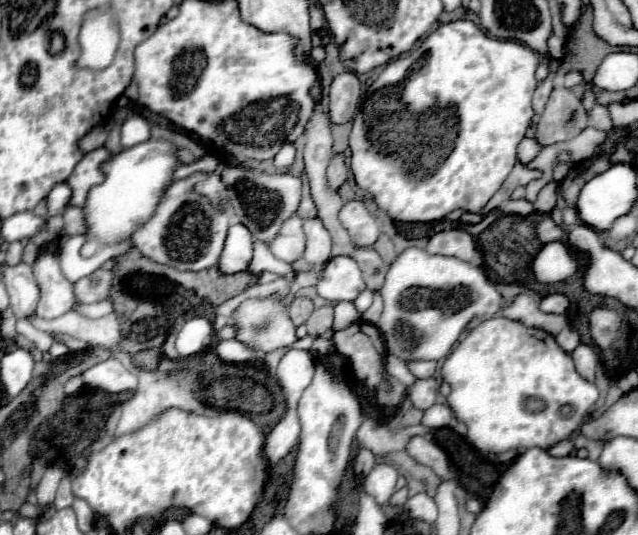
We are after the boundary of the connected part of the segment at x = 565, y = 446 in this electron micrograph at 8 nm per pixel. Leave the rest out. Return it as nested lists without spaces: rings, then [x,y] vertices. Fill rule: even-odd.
[[[567,438],[567,440],[559,442],[559,444],[555,444],[553,448],[549,448],[549,454],[553,454],[553,456],[569,456],[573,450],[575,450],[573,448],[573,440]]]

